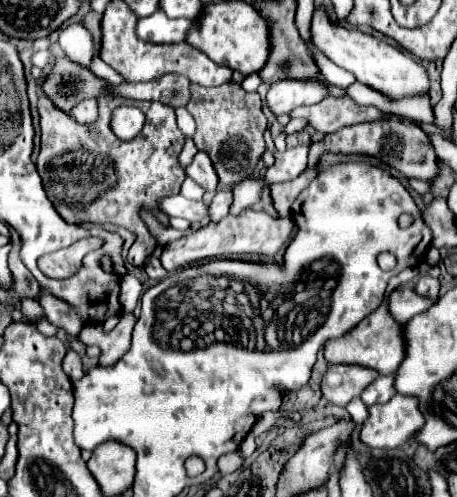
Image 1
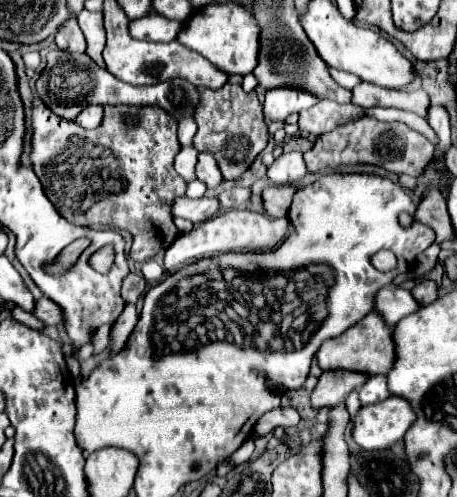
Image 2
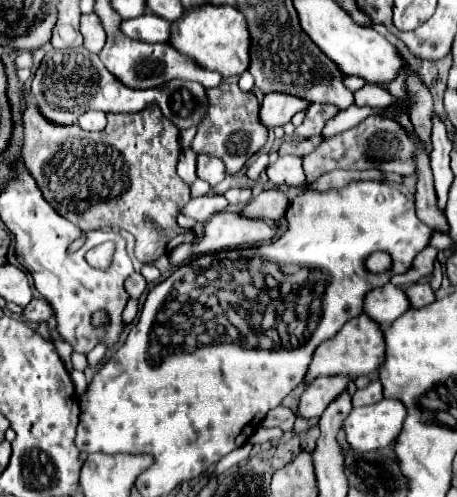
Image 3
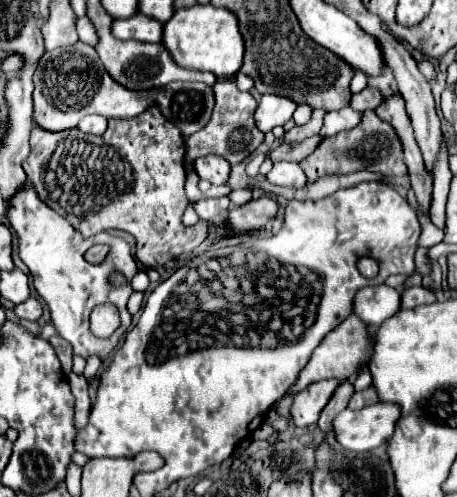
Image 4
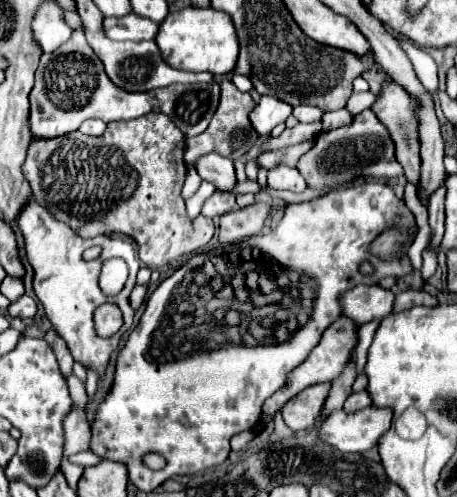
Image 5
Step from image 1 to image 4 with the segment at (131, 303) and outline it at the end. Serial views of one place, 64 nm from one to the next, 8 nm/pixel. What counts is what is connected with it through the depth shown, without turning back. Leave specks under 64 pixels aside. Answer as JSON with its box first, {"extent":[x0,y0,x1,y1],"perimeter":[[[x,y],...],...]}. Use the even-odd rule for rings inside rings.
{"extent":[130,270,150,292],"perimeter":[[[138,270],[138,272],[134,274],[134,278],[132,278],[130,284],[132,284],[132,290],[134,290],[134,292],[144,292],[144,290],[148,288],[150,280],[148,280],[148,276],[146,276],[144,270]]]}

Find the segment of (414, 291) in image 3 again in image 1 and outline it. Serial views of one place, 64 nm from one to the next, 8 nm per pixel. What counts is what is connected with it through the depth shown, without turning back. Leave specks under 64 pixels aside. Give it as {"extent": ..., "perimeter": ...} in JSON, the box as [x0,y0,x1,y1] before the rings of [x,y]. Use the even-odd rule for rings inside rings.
{"extent":[416,276,440,300],"perimeter":[[[422,276],[416,284],[416,292],[420,292],[422,296],[432,296],[432,300],[438,298],[438,290],[440,290],[440,282],[432,276]]]}

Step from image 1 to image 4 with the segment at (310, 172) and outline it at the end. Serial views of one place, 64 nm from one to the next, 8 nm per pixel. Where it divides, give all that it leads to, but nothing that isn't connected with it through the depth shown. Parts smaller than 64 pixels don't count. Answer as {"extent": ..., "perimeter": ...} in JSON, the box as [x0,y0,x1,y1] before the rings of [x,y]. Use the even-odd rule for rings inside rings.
{"extent":[228,196,280,232],"perimeter":[[[262,196],[258,200],[250,200],[234,210],[228,212],[228,224],[236,228],[236,232],[246,232],[252,228],[264,228],[268,224],[268,218],[274,218],[280,204],[276,198]]]}

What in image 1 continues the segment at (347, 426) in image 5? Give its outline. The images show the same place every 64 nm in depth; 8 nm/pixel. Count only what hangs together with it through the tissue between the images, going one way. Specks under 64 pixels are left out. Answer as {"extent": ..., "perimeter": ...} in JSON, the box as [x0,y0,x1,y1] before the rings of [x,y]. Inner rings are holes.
{"extent":[360,394,424,448],"perimeter":[[[396,394],[386,404],[370,406],[370,416],[360,428],[360,438],[370,448],[398,448],[424,426],[416,396]]]}

